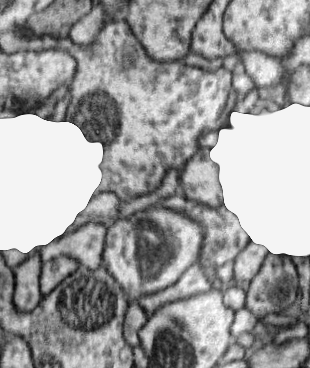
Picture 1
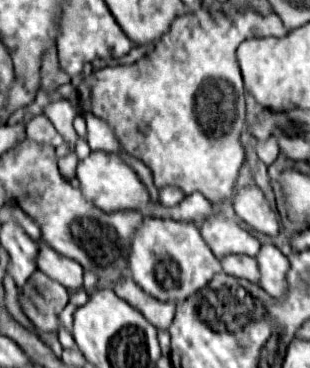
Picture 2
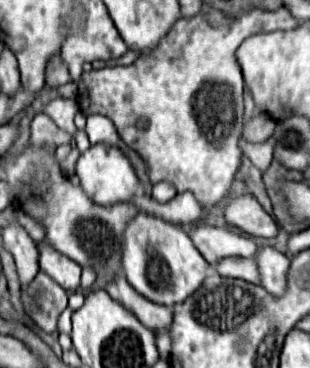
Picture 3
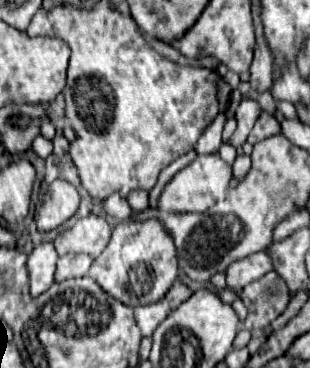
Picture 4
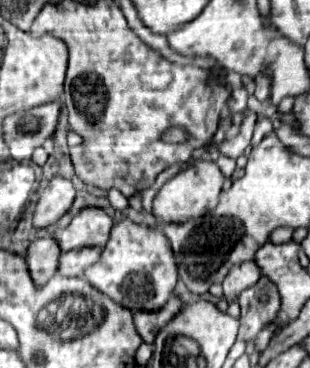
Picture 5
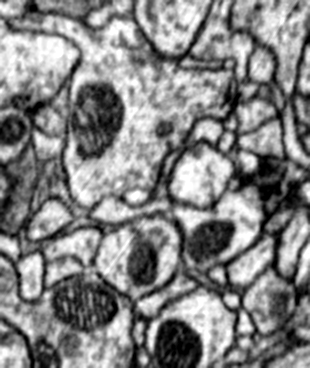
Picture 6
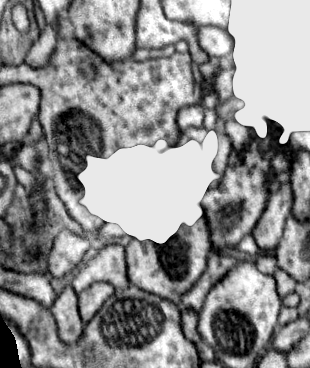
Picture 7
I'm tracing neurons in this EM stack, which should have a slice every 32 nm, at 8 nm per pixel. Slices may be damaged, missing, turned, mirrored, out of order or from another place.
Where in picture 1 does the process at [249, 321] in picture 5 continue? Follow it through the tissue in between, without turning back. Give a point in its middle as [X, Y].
[273, 288]

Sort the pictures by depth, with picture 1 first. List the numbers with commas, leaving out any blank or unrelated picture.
1, 7, 6, 3, 2, 4, 5

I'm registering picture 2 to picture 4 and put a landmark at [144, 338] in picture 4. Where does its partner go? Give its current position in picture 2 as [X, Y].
[165, 336]

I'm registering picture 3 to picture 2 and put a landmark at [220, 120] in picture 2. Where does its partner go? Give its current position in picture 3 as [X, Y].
[219, 120]

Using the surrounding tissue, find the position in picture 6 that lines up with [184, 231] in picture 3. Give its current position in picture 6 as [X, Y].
[111, 230]

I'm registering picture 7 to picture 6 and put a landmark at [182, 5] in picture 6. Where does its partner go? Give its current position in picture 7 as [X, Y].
[112, 2]

